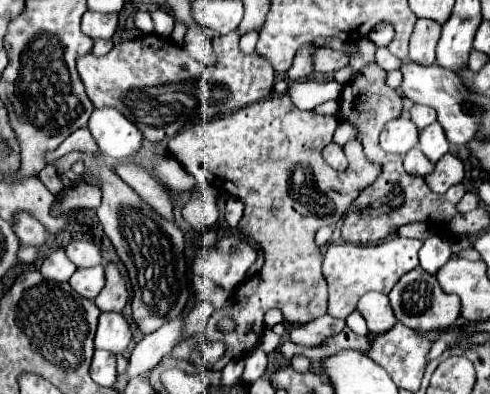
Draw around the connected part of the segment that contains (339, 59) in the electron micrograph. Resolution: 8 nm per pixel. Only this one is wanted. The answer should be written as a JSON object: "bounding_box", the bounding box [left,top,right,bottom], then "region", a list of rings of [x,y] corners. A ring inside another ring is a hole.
{"bounding_box":[314,47,350,73],"region":[[[318,47],[314,51],[314,71],[332,73],[332,71],[338,71],[338,69],[348,67],[348,65],[350,65],[350,57],[344,55],[342,51],[324,49],[324,47]]]}

